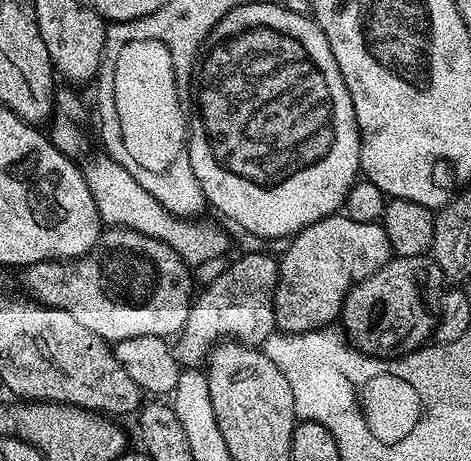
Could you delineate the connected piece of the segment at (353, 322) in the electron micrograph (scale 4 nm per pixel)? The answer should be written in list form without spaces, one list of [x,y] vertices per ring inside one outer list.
[[[429,255],[396,256],[371,277],[354,283],[341,307],[340,326],[345,332],[346,339],[364,355],[374,355],[377,359],[396,359],[409,355],[412,351],[418,350],[430,342],[433,326],[437,324],[441,292],[445,286],[445,277],[442,275],[439,265]]]

